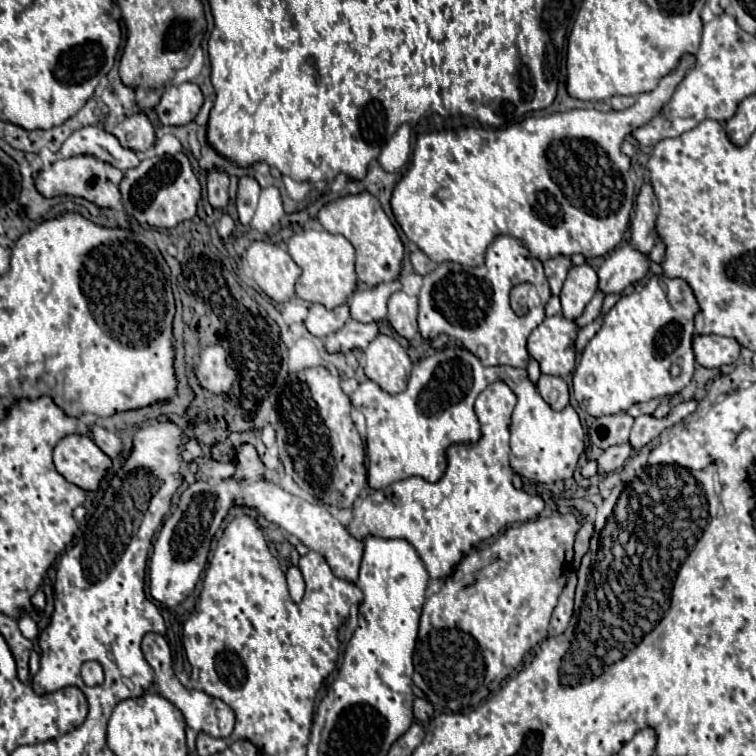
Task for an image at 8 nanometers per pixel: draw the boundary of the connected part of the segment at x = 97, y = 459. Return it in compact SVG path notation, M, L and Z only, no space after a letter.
M68 435L54 447L58 473L86 491L98 489L110 463L110 457L88 435Z

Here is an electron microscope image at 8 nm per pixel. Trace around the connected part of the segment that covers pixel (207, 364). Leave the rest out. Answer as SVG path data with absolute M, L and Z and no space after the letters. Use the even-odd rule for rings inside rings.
M210 345L200 351L200 363L194 373L200 387L214 395L230 393L232 385L240 381L238 371L230 365L230 353L220 345Z

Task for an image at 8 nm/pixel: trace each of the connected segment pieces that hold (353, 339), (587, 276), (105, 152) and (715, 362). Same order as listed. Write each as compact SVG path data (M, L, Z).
M348 319L346 325L336 331L334 335L326 337L326 349L334 351L348 351L348 349L366 349L368 343L378 335L378 323L360 323L356 319Z
M588 263L572 267L564 281L560 299L562 299L562 315L566 319L578 319L584 307L590 303L594 293L598 291L598 273Z
M88 125L88 127L80 127L78 131L74 131L64 141L60 153L62 153L62 157L82 155L82 153L98 155L98 159L108 161L110 165L114 165L122 171L138 167L138 163L140 163L136 151L122 147L120 141L100 125Z
M694 335L692 349L696 361L702 367L722 367L730 365L740 355L740 345L736 339L720 335Z

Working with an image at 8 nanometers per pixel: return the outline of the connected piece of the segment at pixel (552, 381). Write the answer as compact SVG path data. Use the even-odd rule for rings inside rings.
M542 375L540 381L536 383L542 399L554 409L560 411L568 405L568 383L562 377L554 377L554 375Z

